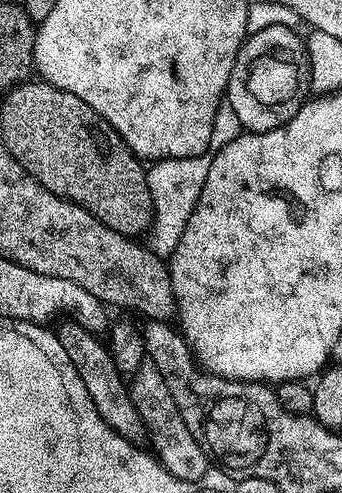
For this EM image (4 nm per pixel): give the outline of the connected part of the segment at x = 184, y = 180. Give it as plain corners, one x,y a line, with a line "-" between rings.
198,155
192,159
164,159
147,167
149,193
155,206
155,221
149,237
149,246
156,255
169,257
181,241
181,233
193,217
201,189
205,189
205,177
209,177
211,155

